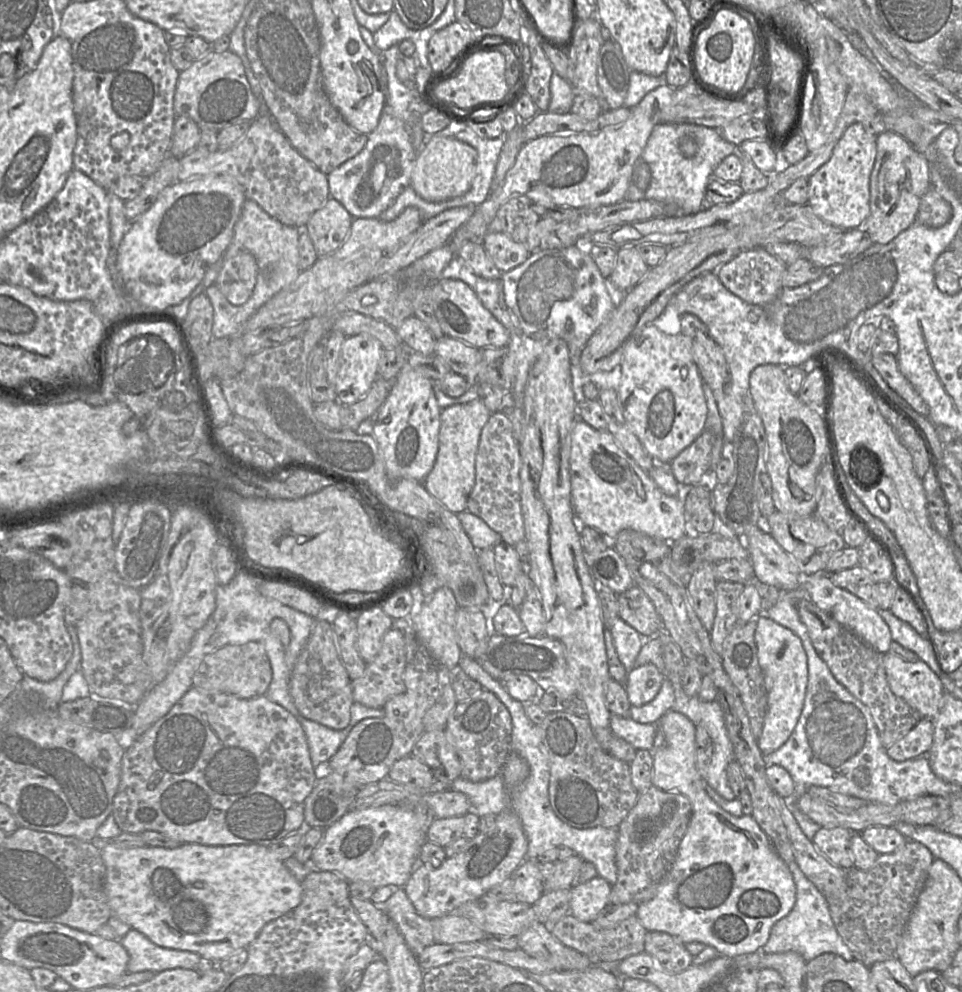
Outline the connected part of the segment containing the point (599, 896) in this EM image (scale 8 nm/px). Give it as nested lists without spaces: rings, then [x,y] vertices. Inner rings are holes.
[[[597,876],[570,890],[570,913],[586,923],[595,921],[599,913],[610,903],[612,886]]]

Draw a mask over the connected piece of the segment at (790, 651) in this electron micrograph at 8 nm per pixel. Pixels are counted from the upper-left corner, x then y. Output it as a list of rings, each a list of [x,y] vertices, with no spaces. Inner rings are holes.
[[[767,616],[756,619],[755,642],[768,693],[768,709],[757,742],[762,753],[767,755],[785,744],[798,723],[808,684],[808,664],[799,636]]]

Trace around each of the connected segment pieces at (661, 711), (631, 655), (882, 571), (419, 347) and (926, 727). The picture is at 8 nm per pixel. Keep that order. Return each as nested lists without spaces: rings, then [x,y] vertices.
[[[665,679],[660,691],[652,701],[631,707],[629,718],[642,724],[655,724],[665,713],[672,710],[674,703],[674,689],[670,681]]]
[[[619,616],[606,629],[612,635],[618,659],[629,672],[634,668],[636,658],[649,637],[640,634]]]
[[[873,532],[858,549],[860,554],[859,566],[869,573],[874,582],[880,583],[894,578],[892,558]]]
[[[415,315],[405,319],[396,331],[401,342],[413,352],[423,355],[435,353],[436,340],[426,325]]]
[[[922,719],[907,735],[887,749],[895,761],[902,762],[927,755],[934,738],[934,720]]]

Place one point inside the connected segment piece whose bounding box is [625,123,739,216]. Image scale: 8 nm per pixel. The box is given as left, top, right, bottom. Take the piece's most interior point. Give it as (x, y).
(676, 180)

